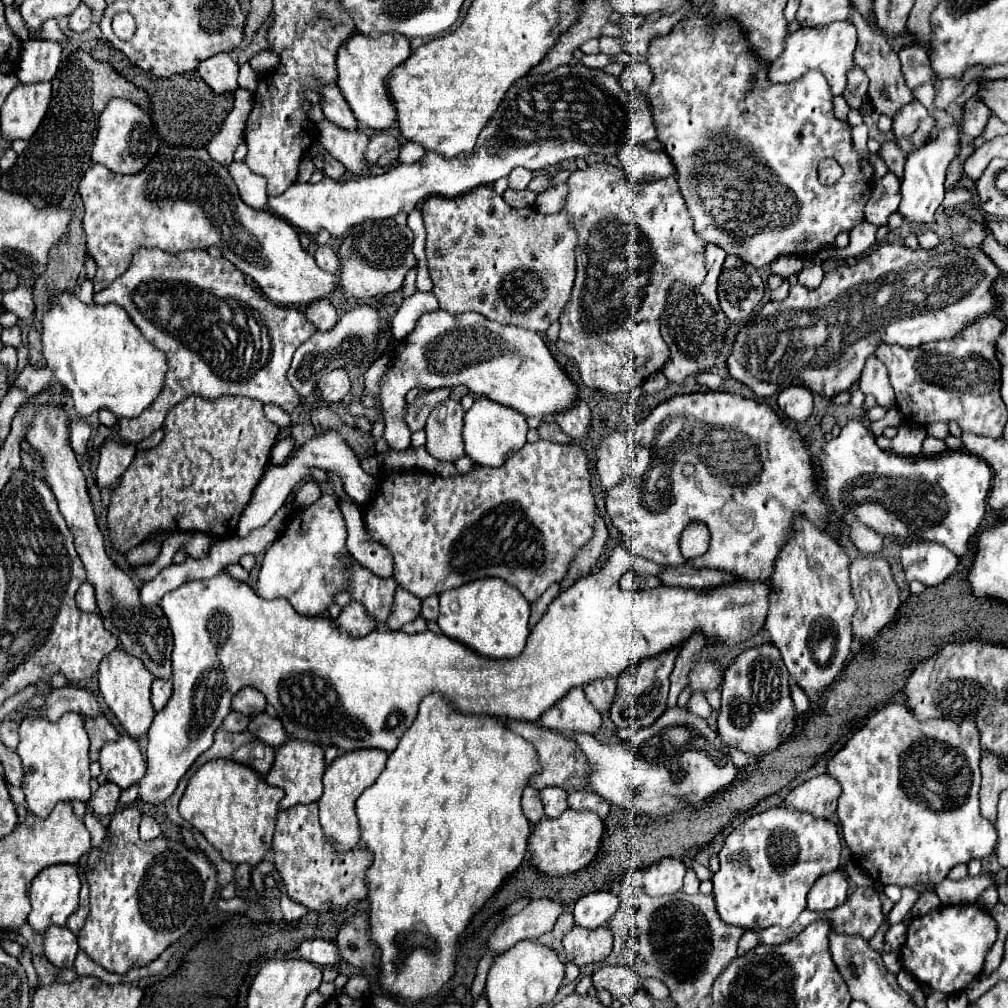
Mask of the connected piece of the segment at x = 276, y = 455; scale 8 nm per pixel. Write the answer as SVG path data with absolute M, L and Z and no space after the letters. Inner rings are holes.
M291 436L279 440L279 442L273 446L271 460L275 460L275 462L283 462L283 460L293 452L293 448L295 448L295 440L293 440Z

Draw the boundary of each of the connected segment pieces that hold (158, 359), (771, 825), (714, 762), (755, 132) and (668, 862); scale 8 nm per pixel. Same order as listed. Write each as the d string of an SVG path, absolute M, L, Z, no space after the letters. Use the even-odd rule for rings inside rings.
M63 292L51 302L51 310L47 310L43 318L41 338L47 366L53 368L55 378L63 382L67 394L73 398L75 410L83 418L103 408L111 410L117 418L137 418L155 402L155 398L163 390L165 374L169 370L167 356L141 334L141 330L131 322L127 312L117 304L87 306L75 294Z
M787 806L749 816L725 838L719 852L721 866L711 878L717 914L743 930L763 930L775 924L789 928L807 908L807 894L815 880L837 870L839 858L841 838L831 820Z
M681 706L667 708L653 726L639 730L631 740L615 746L603 746L593 736L585 734L569 736L577 740L583 754L587 754L593 764L591 788L611 804L627 810L633 808L647 816L665 816L687 806L701 806L731 786L739 776L729 748L721 742L717 732L713 732L703 718ZM681 726L689 728L687 736L681 736Z
M693 16L693 18L689 18L687 22L677 22L667 36L655 36L655 38L651 40L651 46L649 46L649 52L647 52L647 64L651 66L653 82L651 82L651 86L645 90L645 98L649 100L649 106L651 106L651 114L653 114L653 122L655 122L655 130L657 130L657 140L663 144L665 154L671 158L671 162L673 162L673 166L675 166L675 178L677 178L679 190L681 190L681 194L683 194L683 198L685 198L685 204L687 204L687 210L689 210L689 214L691 214L691 218L693 218L693 222L695 222L695 234L697 234L703 242L711 242L711 244L721 246L727 254L735 254L735 256L743 258L743 262L751 264L753 268L763 268L763 266L767 266L769 262L777 260L779 256L801 254L801 252L803 252L803 254L805 254L805 252L807 252L807 254L815 254L815 252L819 252L821 248L829 248L829 246L833 246L835 236L837 236L839 232L843 232L843 230L849 232L849 230L853 230L859 222L865 220L865 204L869 202L869 196L871 196L869 178L863 174L863 170L861 170L861 166L859 166L859 156L857 156L857 152L855 152L855 148L853 148L853 138L851 138L851 126L849 126L847 122L837 120L835 114L833 114L833 94L831 94L831 88L829 88L829 84L827 84L827 80L825 80L823 74L819 74L817 70L811 70L811 72L805 74L803 78L799 78L799 80L795 80L795 82L789 82L789 84L767 84L769 62L765 62L765 60L761 60L761 58L757 58L757 56L753 54L753 48L749 46L749 40L745 38L745 32L741 30L741 24L739 24L735 18L725 18L725 20L717 20L717 22L705 22L705 18L701 18L701 16ZM721 134L733 134L733 138L741 138L741 142L729 140L729 138L725 138L725 136L721 136ZM831 156L833 156L833 158L839 162L839 166L843 168L843 176L839 178L839 184L823 186L823 184L817 180L817 166L819 166L819 162L821 162L823 158L831 158Z
M663 858L643 870L643 890L649 896L675 894L683 886L687 866L677 858Z

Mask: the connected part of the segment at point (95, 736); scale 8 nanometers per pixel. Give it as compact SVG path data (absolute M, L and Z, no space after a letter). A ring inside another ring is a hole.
M105 716L85 718L85 728L87 728L87 734L91 738L91 752L89 752L91 760L97 760L99 758L99 750L101 750L103 744L113 742L113 740L119 738L117 728Z

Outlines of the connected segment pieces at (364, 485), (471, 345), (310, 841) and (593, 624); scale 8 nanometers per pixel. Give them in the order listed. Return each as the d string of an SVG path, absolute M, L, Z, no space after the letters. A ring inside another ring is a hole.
M327 430L325 434L321 436L315 436L315 438L309 438L303 446L299 446L291 458L287 458L287 462L283 464L271 464L269 470L265 472L265 476L261 478L261 482L257 484L253 496L251 496L251 502L247 504L241 520L239 520L239 526L237 526L237 536L239 538L245 538L251 530L255 528L261 528L263 524L267 524L273 514L285 504L287 496L293 492L293 488L297 484L303 484L309 476L311 476L311 470L313 468L323 468L327 472L333 472L337 474L341 480L343 480L343 488L347 492L347 496L351 500L355 500L357 504L366 504L369 502L372 491L377 488L376 479L363 471L363 468L359 466L359 460L355 456L355 452L351 450L349 442L341 436L337 431Z
M425 312L415 330L397 346L391 356L391 370L381 382L385 442L399 452L411 448L411 430L403 420L405 394L411 388L435 390L453 388L459 384L467 386L477 396L487 396L499 404L515 408L523 416L533 416L539 420L571 410L579 396L577 384L559 366L537 332L517 326L503 326L477 312Z
M317 804L293 806L277 814L273 852L275 852L275 868L283 878L287 896L303 904L307 910L329 912L345 908L353 900L367 898L365 874L373 862L373 854L367 848L337 852L321 830Z
M615 546L609 560L601 566L599 572L595 574L587 574L581 580L577 580L571 588L567 588L565 592L561 592L551 606L547 608L547 612L543 614L543 618L533 626L533 630L527 636L527 646L525 650L509 660L491 660L485 656L479 656L477 652L473 652L471 648L463 646L461 642L447 638L443 634L433 634L431 630L419 632L419 634L407 634L403 630L373 630L371 634L363 636L363 638L353 638L347 632L343 632L335 620L331 618L323 618L323 616L299 616L293 606L285 600L285 598L275 598L275 600L261 600L255 590L245 584L245 582L237 582L235 578L231 578L229 574L221 572L219 576L211 578L211 580L193 580L187 582L183 586L179 586L177 590L169 592L163 596L163 602L159 602L159 606L163 608L165 616L169 618L171 630L173 630L173 696L169 698L167 706L163 710L159 710L153 718L153 724L147 732L147 772L145 776L139 780L139 802L149 804L149 806L159 806L163 804L177 788L181 776L189 770L189 766L197 760L197 756L201 756L211 744L213 744L213 734L215 730L221 726L223 718L229 714L231 710L231 698L233 694L243 688L243 686L253 686L257 690L261 690L267 698L267 702L277 710L277 716L281 718L285 730L297 738L297 740L307 740L307 742L317 742L319 746L337 746L341 752L351 752L351 750L359 750L359 748L379 748L385 752L393 752L397 748L399 738L403 736L403 732L413 724L415 716L417 716L417 706L423 700L423 696L427 696L429 692L441 692L445 694L459 710L463 712L473 712L473 714L491 714L491 716L505 716L511 720L527 720L527 722L537 722L541 718L541 714L545 710L549 710L553 704L557 704L571 688L583 688L589 682L601 680L601 678L619 678L621 672L625 668L631 668L635 664L639 664L641 660L659 656L667 650L673 650L677 646L681 646L683 642L687 642L695 632L701 632L705 636L707 642L717 644L719 648L733 648L741 642L747 642L751 636L755 636L759 630L763 630L765 626L765 616L767 616L767 608L769 608L769 594L771 594L771 586L767 582L749 582L749 580L735 580L733 584L721 584L717 588L711 590L693 590L693 588L669 588L669 586L657 586L653 590L643 590L643 592L621 592L619 588L619 578L623 576L625 570L613 570L613 560L629 560L631 550L625 546Z

